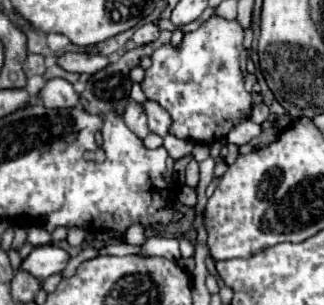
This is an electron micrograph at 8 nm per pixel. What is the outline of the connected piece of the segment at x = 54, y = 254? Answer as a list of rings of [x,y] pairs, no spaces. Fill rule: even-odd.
[[[42,245],[42,247],[34,247],[30,251],[30,255],[26,259],[22,259],[20,269],[30,273],[32,277],[36,277],[44,285],[44,281],[50,275],[54,275],[58,271],[64,271],[68,259],[70,257],[64,249],[54,247],[54,245]]]

